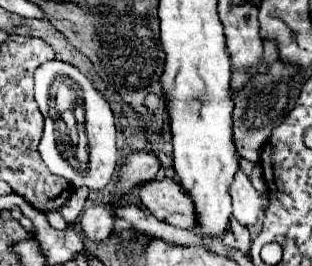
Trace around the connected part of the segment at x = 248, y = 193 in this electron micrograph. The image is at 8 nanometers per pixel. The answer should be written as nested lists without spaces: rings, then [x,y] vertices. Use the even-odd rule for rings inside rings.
[[[237,170],[229,192],[233,198],[233,218],[243,226],[253,226],[271,204],[269,192],[259,194],[243,170]]]

